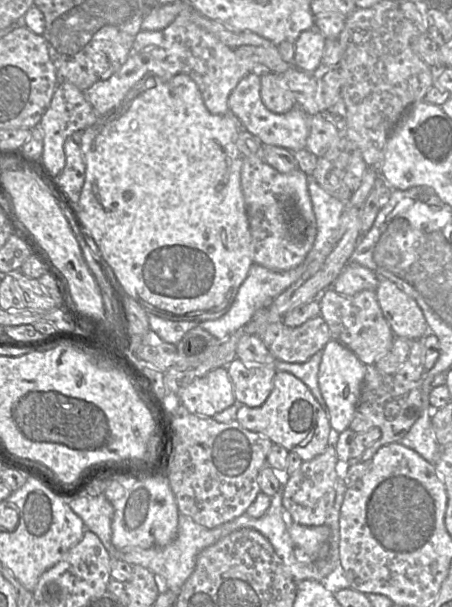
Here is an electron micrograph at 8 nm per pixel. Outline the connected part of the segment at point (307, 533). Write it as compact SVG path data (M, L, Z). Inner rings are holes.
M292 523L289 527L289 534L296 559L302 563L310 563L318 558L319 548L328 541L331 529L326 524L304 526Z

